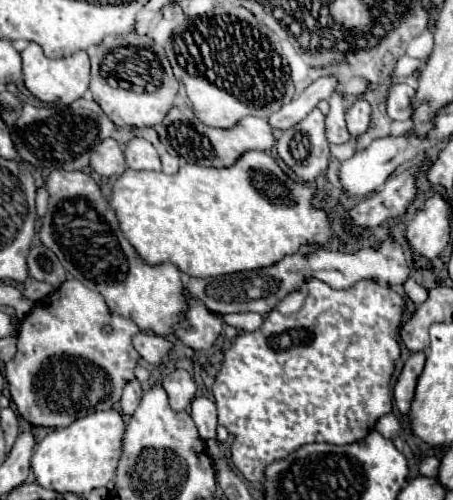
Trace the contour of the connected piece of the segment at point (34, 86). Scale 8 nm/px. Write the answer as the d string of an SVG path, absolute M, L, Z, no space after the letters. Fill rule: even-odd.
M28 43L28 47L22 51L22 73L24 73L24 85L28 91L38 97L44 103L72 103L84 95L90 83L90 59L84 51L78 51L64 59L50 59L44 55L42 47L36 43Z

